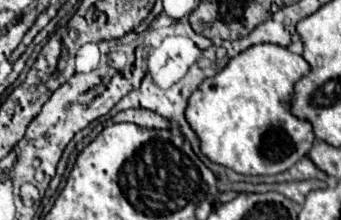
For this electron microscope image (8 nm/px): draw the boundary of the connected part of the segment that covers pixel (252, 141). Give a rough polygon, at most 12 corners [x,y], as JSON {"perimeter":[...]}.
{"perimeter":[[252,45],[188,99],[202,153],[278,175],[314,143],[302,55]]}

